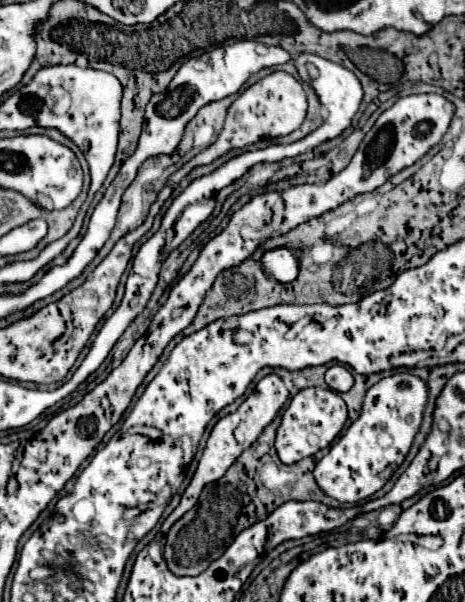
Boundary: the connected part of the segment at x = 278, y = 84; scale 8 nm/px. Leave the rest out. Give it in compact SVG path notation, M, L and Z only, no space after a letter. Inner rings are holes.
M273 72L273 74L265 76L265 78L261 78L259 82L251 84L245 92L241 92L239 98L229 106L227 118L225 118L225 126L223 126L219 138L207 150L203 150L201 154L191 158L187 164L183 164L169 178L169 184L171 186L179 184L193 168L203 166L203 164L211 164L213 160L217 160L219 156L227 154L233 148L251 146L251 144L259 142L263 136L279 138L279 136L291 134L293 130L297 130L303 124L305 112L307 112L307 98L305 98L303 86L293 76L289 76L285 72Z

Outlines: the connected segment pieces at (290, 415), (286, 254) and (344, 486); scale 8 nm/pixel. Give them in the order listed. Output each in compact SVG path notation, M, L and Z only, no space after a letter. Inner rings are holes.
M305 388L297 392L283 412L283 422L277 430L275 448L283 464L295 464L307 456L313 456L317 450L327 448L335 436L343 430L343 424L347 422L347 406L333 390L321 390L321 388Z
M273 248L263 256L263 266L265 266L265 272L277 282L283 282L283 284L293 282L299 272L297 252L289 248Z
M401 372L379 380L367 390L359 418L347 428L329 452L315 464L313 476L317 486L331 498L347 504L363 502L387 482L381 472L395 468L407 456L411 442L419 430L421 414L427 402L427 386L421 378Z

